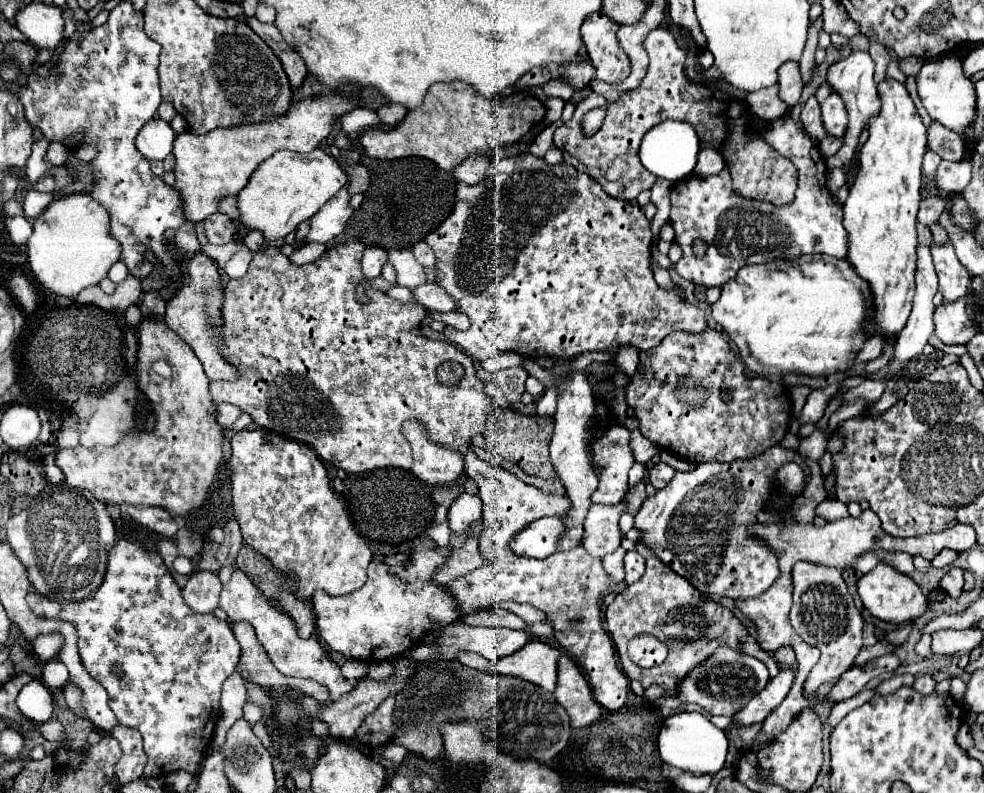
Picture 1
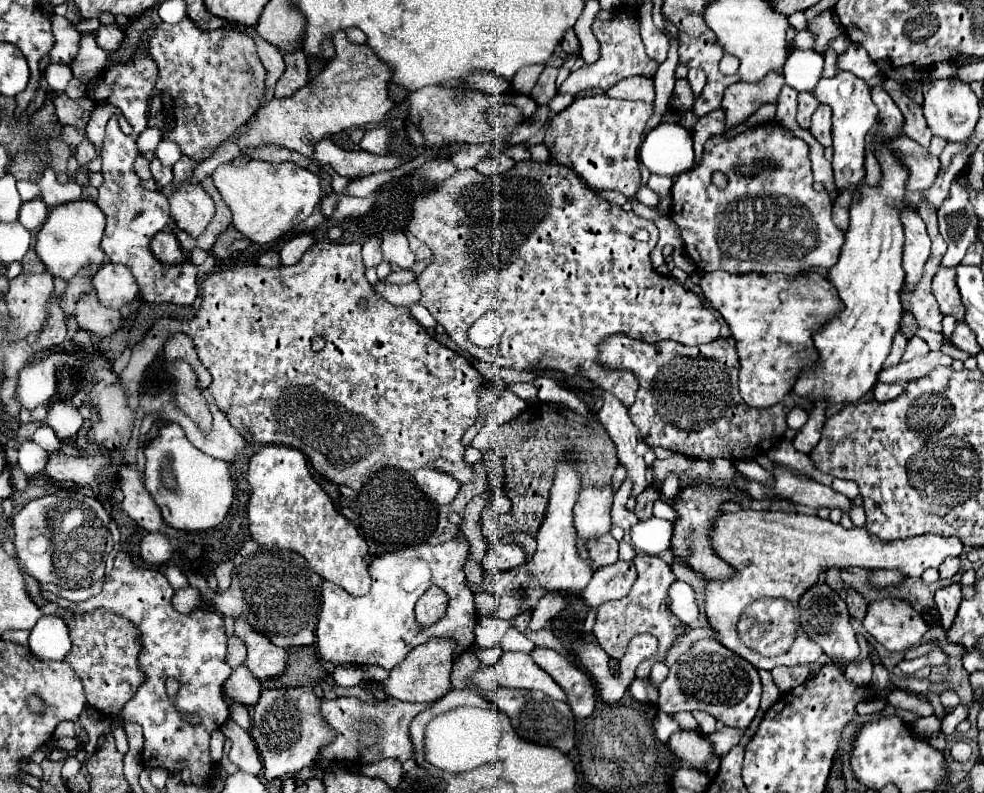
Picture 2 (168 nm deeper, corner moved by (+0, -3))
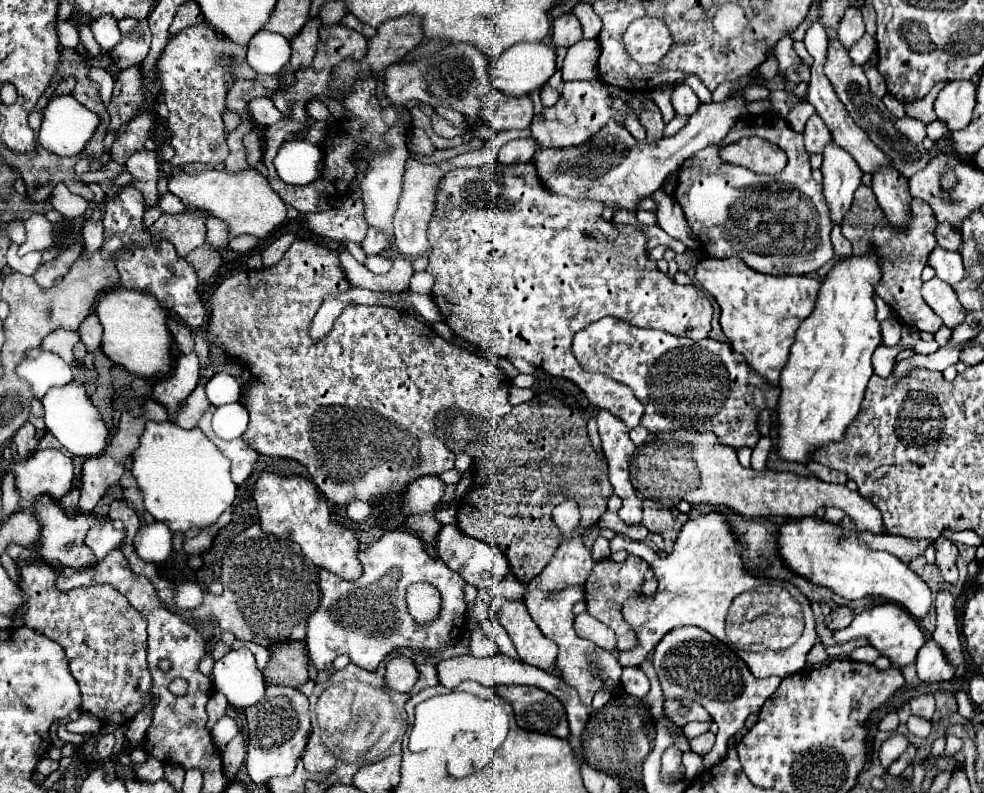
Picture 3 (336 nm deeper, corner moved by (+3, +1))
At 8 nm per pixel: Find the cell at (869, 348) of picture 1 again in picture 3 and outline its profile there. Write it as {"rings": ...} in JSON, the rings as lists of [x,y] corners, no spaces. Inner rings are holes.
{"rings":[[[762,439],[752,451],[751,467],[756,471],[764,469],[764,463],[766,463],[766,455],[772,447],[772,441],[770,439]]]}

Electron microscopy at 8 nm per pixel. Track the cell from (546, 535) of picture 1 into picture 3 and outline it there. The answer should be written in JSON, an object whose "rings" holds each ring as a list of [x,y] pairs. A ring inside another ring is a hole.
{"rings":[[[442,525],[442,529],[438,531],[436,535],[436,553],[438,557],[452,569],[456,571],[466,583],[474,585],[476,589],[488,589],[488,587],[494,587],[498,585],[504,575],[508,575],[508,561],[506,557],[502,555],[500,549],[484,543],[484,541],[478,541],[474,537],[468,537],[468,535],[462,535],[458,531],[456,525]]]}

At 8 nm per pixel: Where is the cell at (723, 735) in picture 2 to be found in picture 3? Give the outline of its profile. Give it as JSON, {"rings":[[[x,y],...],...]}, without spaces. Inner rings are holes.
{"rings":[[[708,731],[708,733],[704,733],[704,735],[698,735],[698,737],[694,737],[694,739],[690,739],[690,749],[694,751],[694,753],[698,753],[698,755],[706,755],[712,747],[714,747],[714,733],[712,731]]]}

